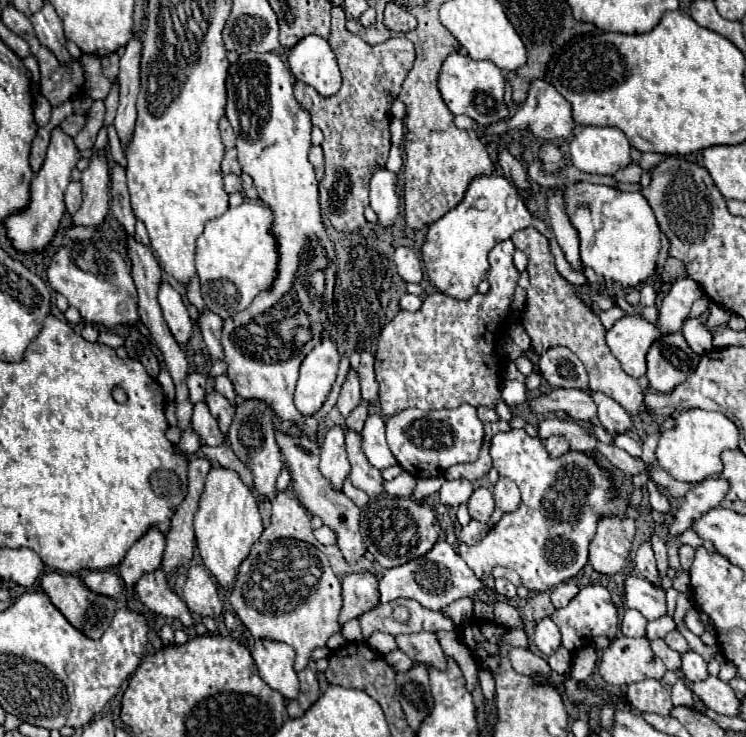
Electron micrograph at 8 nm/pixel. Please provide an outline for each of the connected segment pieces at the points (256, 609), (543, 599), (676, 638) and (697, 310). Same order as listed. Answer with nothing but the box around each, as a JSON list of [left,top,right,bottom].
[[229,538,341,672],[523,592,555,624],[663,630,689,654],[686,296,710,320]]

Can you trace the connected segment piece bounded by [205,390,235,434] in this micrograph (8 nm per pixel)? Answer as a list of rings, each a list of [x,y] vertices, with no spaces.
[[[217,390],[207,392],[205,404],[209,406],[211,414],[217,418],[221,432],[227,434],[227,430],[229,430],[229,426],[231,426],[231,420],[233,420],[233,414],[235,414],[235,406],[233,406],[223,394],[219,394]]]

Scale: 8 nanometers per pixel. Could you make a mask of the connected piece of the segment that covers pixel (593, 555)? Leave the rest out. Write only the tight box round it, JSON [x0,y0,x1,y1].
[589,518,635,574]

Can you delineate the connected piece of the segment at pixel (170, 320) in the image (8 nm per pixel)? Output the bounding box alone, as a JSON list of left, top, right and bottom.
[159,282,193,344]

